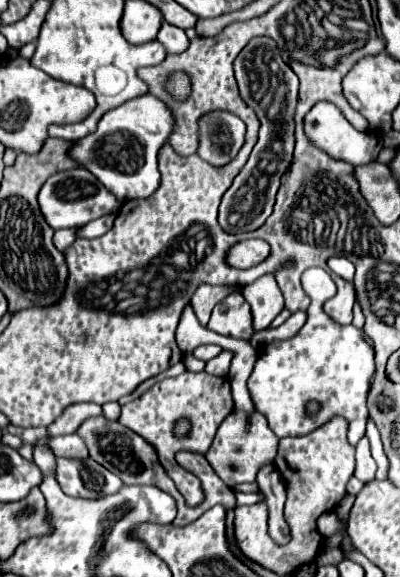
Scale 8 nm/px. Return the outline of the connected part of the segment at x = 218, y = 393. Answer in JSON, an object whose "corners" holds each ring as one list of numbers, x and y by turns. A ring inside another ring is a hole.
{"corners":[[182,373,178,377,164,379,164,381,156,383,140,399,134,399,132,403,124,405,122,415,120,415,120,423,156,447,158,457,160,457,162,467,166,469,168,477,176,483,186,504,195,507,204,499,201,482,190,471,182,469,174,457,178,451,206,453,212,445,216,429,226,419,226,415,232,413,232,409,234,409,234,401,230,395,230,381,226,377,214,377,208,373],[180,417,188,417,192,421,192,431,186,439,172,437,172,425]]}

